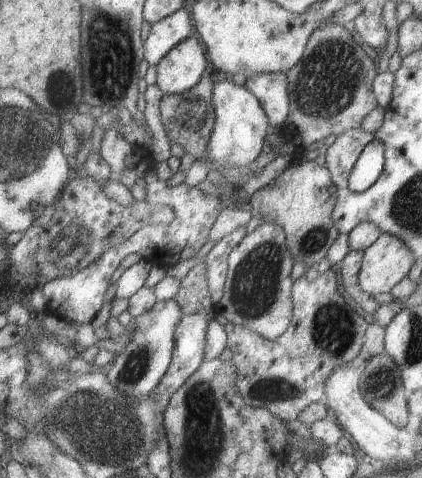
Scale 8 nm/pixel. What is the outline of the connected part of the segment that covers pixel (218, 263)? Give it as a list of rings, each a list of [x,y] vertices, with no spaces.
[[[242,226],[232,233],[224,236],[206,256],[208,263],[208,279],[210,279],[211,294],[219,304],[226,295],[226,284],[230,275],[230,258],[232,252],[242,245],[248,237],[248,227]]]

